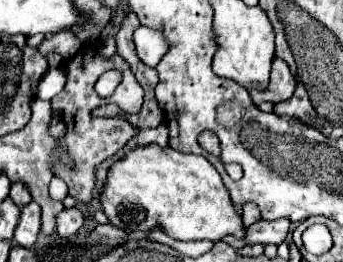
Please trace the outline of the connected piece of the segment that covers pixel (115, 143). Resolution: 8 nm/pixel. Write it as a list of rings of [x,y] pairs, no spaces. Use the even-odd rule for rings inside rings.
[[[81,49],[81,53],[73,59],[67,61],[65,65],[65,73],[67,73],[67,85],[65,89],[51,99],[51,105],[53,109],[61,111],[61,117],[67,125],[67,133],[65,137],[59,141],[59,149],[55,153],[55,163],[53,163],[53,169],[55,169],[55,175],[61,177],[67,185],[69,185],[69,195],[73,195],[75,199],[81,201],[81,209],[83,207],[89,207],[91,205],[91,199],[93,199],[93,187],[95,187],[95,169],[99,163],[103,163],[105,159],[109,159],[113,153],[117,153],[139,129],[133,129],[133,125],[129,125],[129,121],[115,121],[115,119],[101,119],[101,117],[93,117],[93,109],[101,107],[101,105],[107,105],[107,103],[115,103],[119,105],[121,111],[125,113],[137,113],[141,109],[141,103],[143,103],[143,89],[141,85],[137,85],[127,61],[119,55],[113,55],[111,59],[105,59],[97,49]],[[109,69],[117,69],[121,71],[121,83],[119,87],[115,89],[115,93],[111,97],[99,97],[95,93],[95,83],[97,79],[109,71]],[[67,145],[69,149],[69,155],[71,159],[75,161],[75,169],[63,165],[59,161],[59,155],[61,155],[61,147]]]

